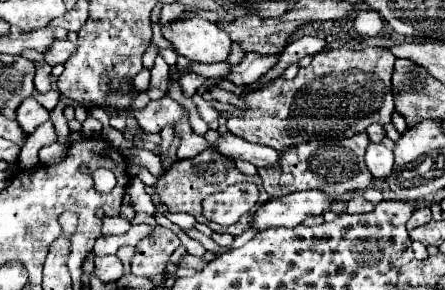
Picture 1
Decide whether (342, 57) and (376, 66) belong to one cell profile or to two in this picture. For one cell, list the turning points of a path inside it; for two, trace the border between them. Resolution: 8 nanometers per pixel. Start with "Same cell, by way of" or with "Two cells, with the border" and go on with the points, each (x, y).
Same cell, by way of (357, 61)

